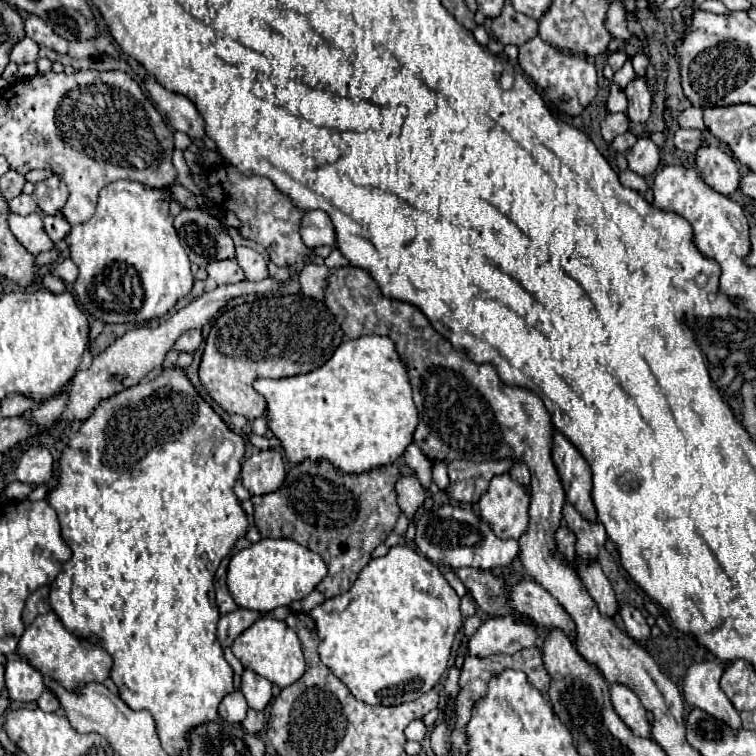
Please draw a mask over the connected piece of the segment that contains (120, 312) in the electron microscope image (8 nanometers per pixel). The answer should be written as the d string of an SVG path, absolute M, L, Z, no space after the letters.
M111 182L99 192L97 212L85 224L71 228L65 236L65 242L71 252L71 260L79 268L79 278L73 288L77 292L81 308L103 322L147 322L153 318L165 316L179 298L189 294L193 288L193 276L189 270L189 256L183 250L179 236L173 228L173 216L169 204L173 202L169 190L147 188L141 182Z

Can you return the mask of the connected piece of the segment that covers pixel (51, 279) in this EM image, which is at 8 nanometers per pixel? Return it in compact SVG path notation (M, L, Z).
M47 274L41 277L42 284L53 293L61 293L65 290L65 284L62 281L51 274Z

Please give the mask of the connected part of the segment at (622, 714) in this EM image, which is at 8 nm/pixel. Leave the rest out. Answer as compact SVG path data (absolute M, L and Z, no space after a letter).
M611 684L611 702L619 718L637 734L637 736L651 736L651 726L647 722L647 710L639 702L639 696L623 686L623 684Z

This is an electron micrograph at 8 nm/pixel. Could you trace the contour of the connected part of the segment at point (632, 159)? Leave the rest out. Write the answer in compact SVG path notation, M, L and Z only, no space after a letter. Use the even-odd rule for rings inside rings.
M639 138L637 144L625 154L629 170L639 176L651 176L659 168L659 148L649 138Z

